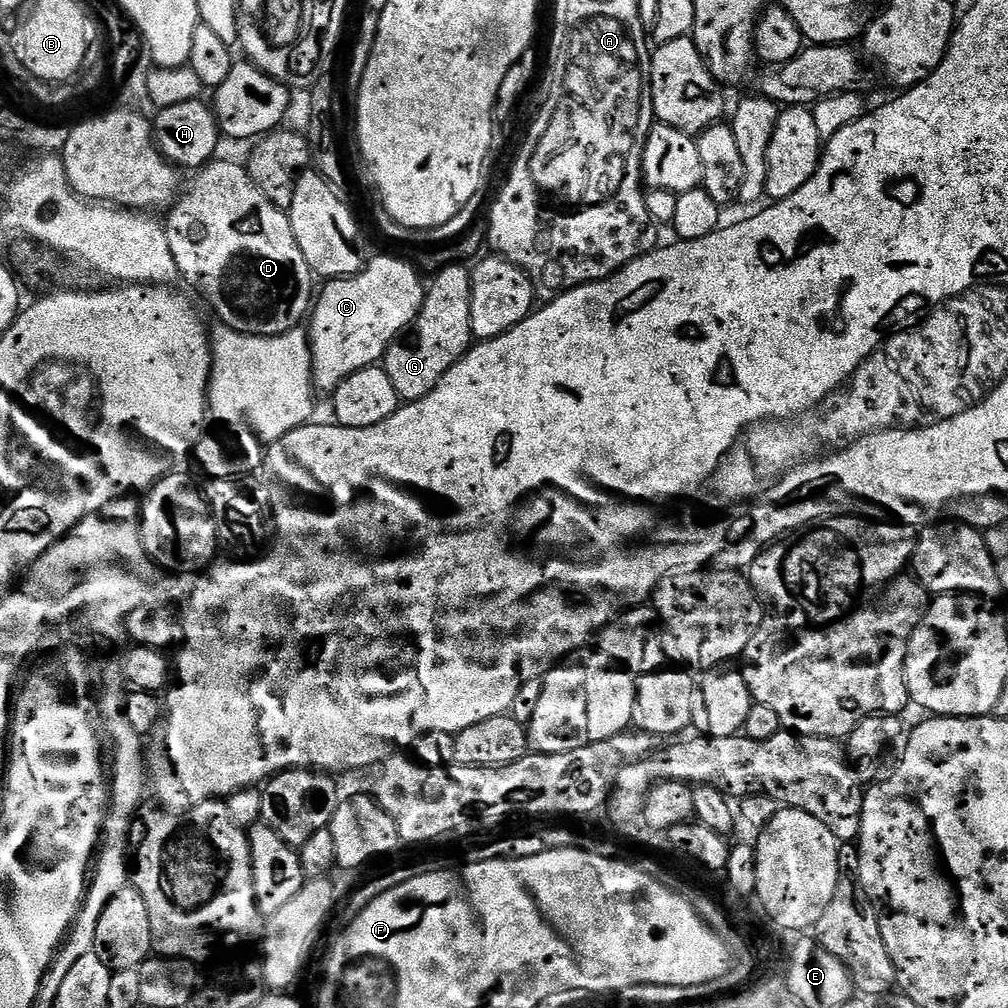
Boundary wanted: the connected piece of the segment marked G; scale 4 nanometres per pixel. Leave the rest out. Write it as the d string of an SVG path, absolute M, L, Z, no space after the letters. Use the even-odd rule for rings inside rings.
M457 262L435 273L433 284L427 285L424 305L421 306L412 327L403 333L384 352L384 373L394 382L401 401L411 402L430 394L434 386L454 366L474 343L470 326L470 286L472 273Z

